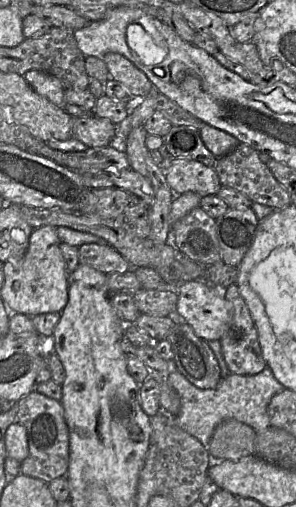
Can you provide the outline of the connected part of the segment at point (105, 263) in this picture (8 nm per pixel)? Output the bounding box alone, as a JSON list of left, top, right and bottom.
[78,243,132,275]

